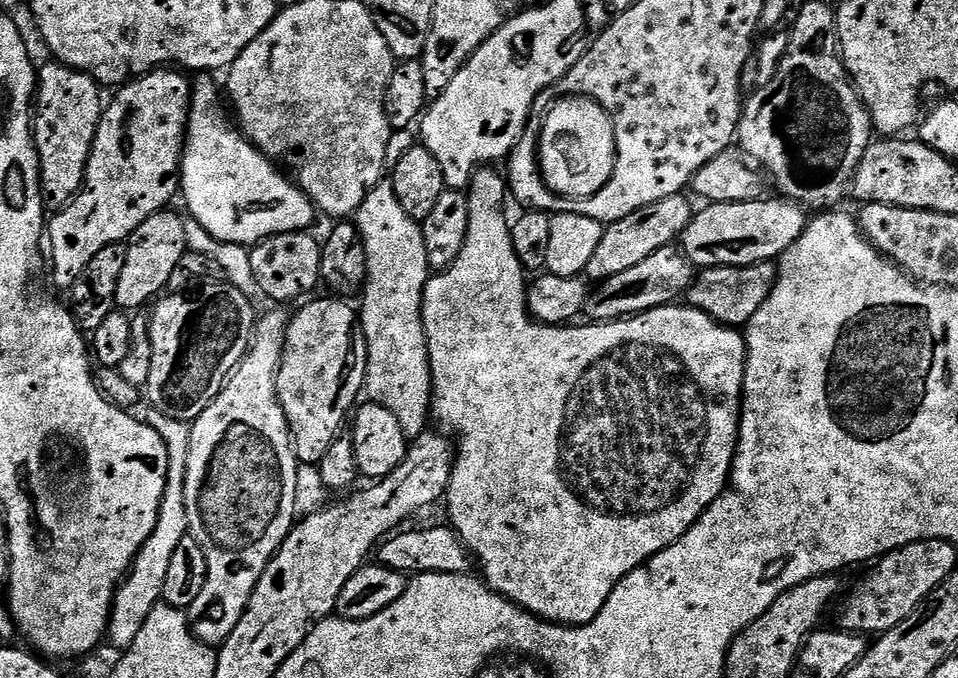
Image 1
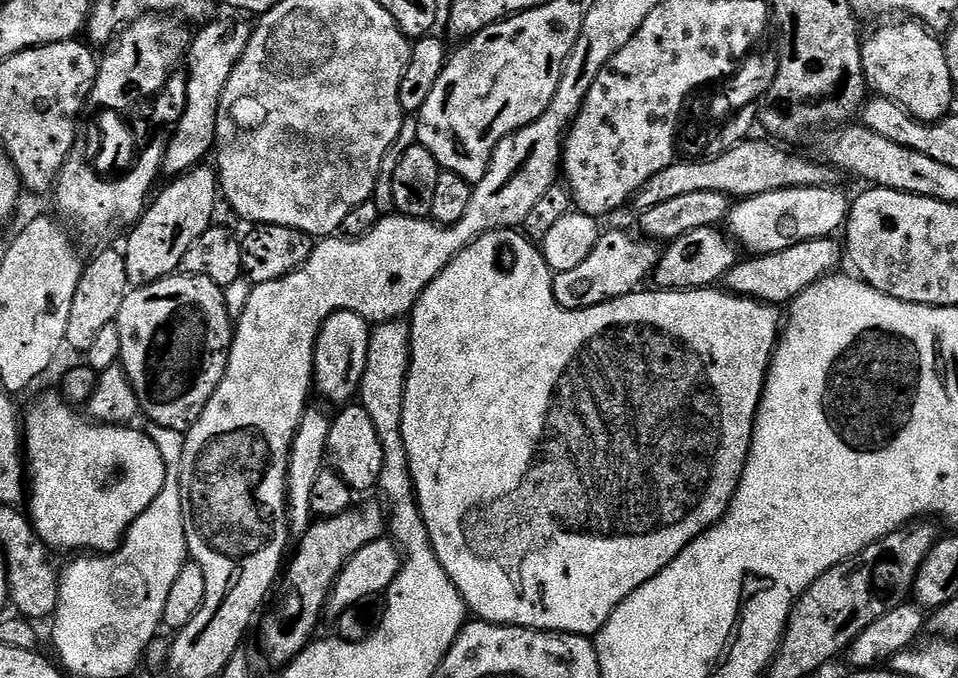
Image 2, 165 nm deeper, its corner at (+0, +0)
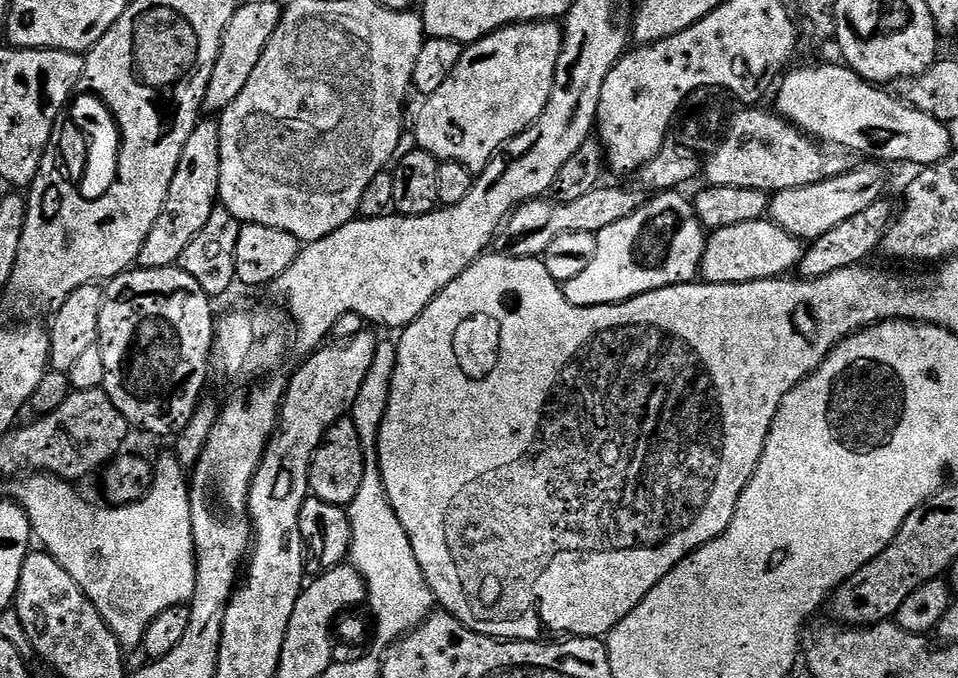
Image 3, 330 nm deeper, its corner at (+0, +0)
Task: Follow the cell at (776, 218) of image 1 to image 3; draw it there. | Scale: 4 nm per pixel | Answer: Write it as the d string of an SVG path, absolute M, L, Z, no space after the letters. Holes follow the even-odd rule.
M864 162L861 168L860 165L853 167L852 171L838 178L818 182L818 186L777 192L770 200L770 219L801 242L822 238L822 234L834 230L834 226L846 222L846 218L854 218L860 211L866 210L866 206L885 195L884 168L885 165L880 162Z

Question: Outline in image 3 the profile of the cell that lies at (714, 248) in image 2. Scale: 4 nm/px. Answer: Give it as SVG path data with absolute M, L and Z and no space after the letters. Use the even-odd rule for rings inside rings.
M772 219L741 222L739 226L717 228L708 236L706 250L702 254L699 279L706 284L745 284L759 280L775 280L789 275L791 270L799 269L800 260L804 256L805 245L790 235L782 226L778 226Z

